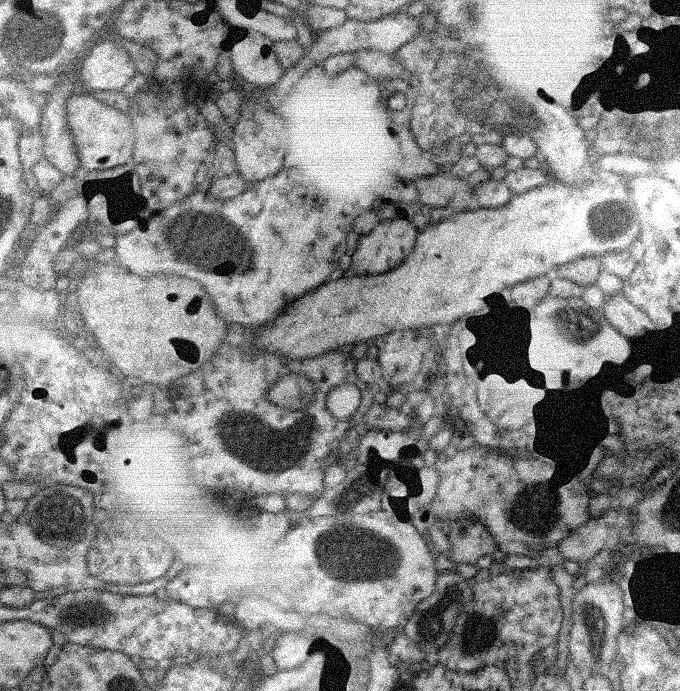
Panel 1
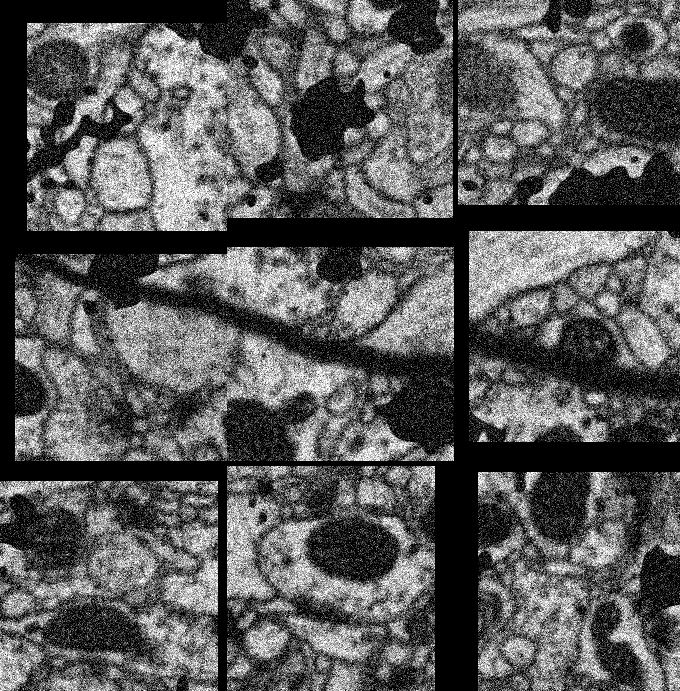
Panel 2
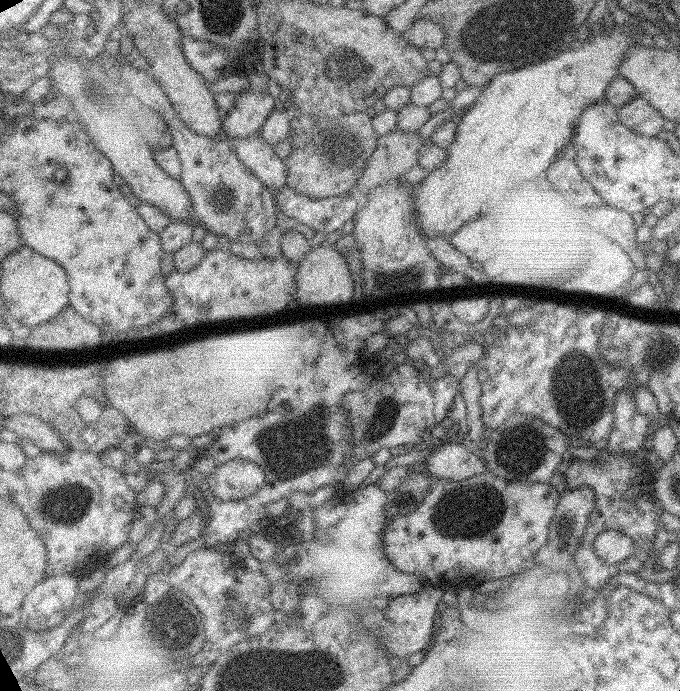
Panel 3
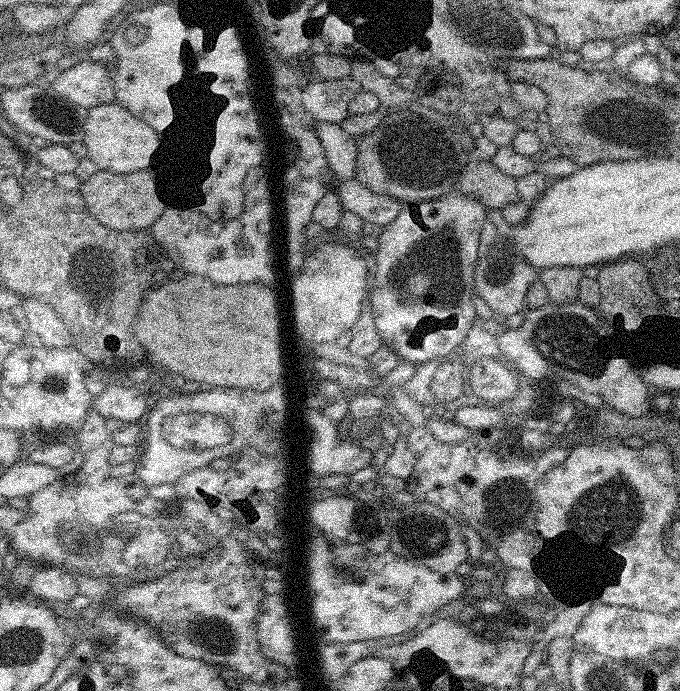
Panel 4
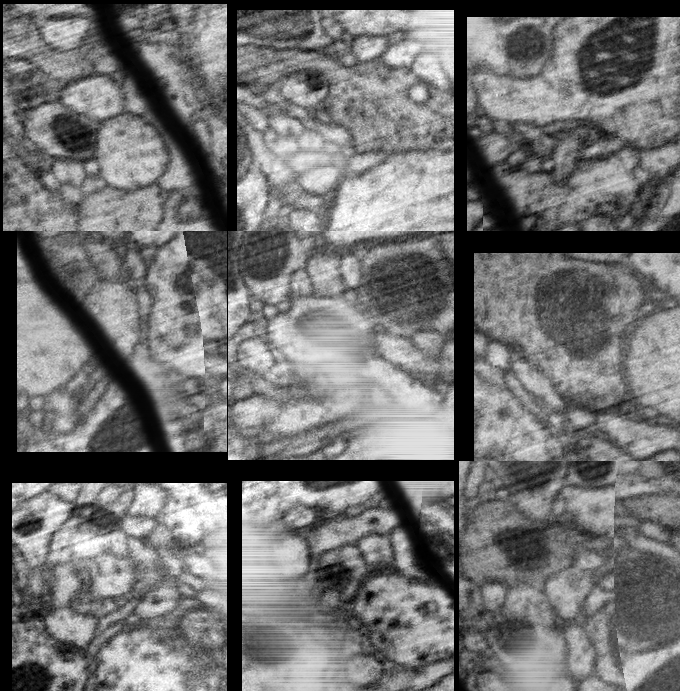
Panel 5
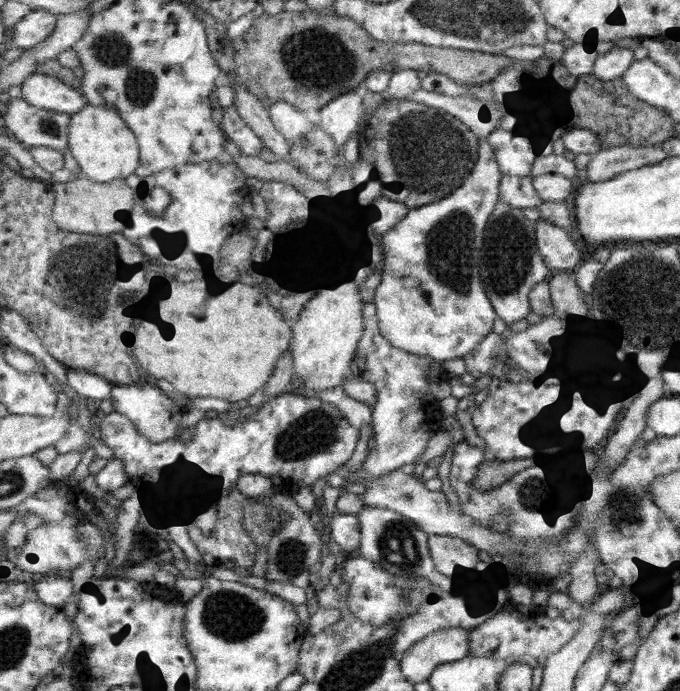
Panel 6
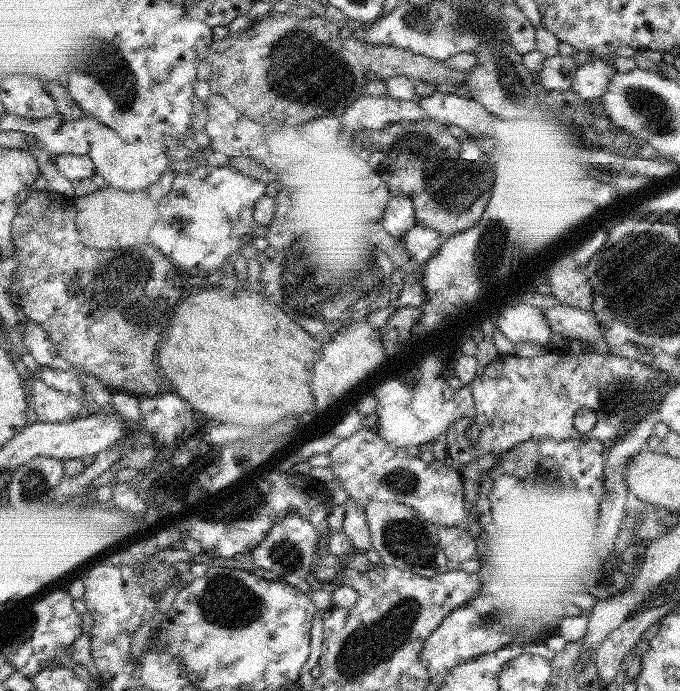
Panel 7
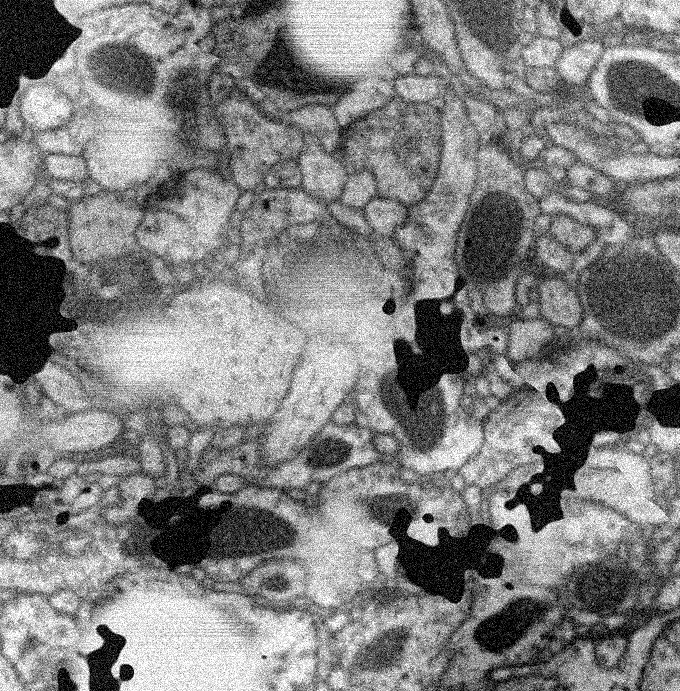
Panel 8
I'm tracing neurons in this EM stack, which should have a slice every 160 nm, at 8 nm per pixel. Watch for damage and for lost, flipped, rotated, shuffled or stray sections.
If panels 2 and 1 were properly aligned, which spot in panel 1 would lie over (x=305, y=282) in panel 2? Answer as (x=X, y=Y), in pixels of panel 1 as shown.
(x=312, y=235)

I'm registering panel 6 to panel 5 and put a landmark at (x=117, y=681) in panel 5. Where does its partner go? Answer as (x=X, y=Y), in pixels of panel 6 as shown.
(x=97, y=645)

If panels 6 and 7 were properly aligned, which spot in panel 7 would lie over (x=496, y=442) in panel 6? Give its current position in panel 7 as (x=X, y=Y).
(x=500, y=422)

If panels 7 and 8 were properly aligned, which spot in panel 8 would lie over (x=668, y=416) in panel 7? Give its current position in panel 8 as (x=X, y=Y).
(x=649, y=420)

